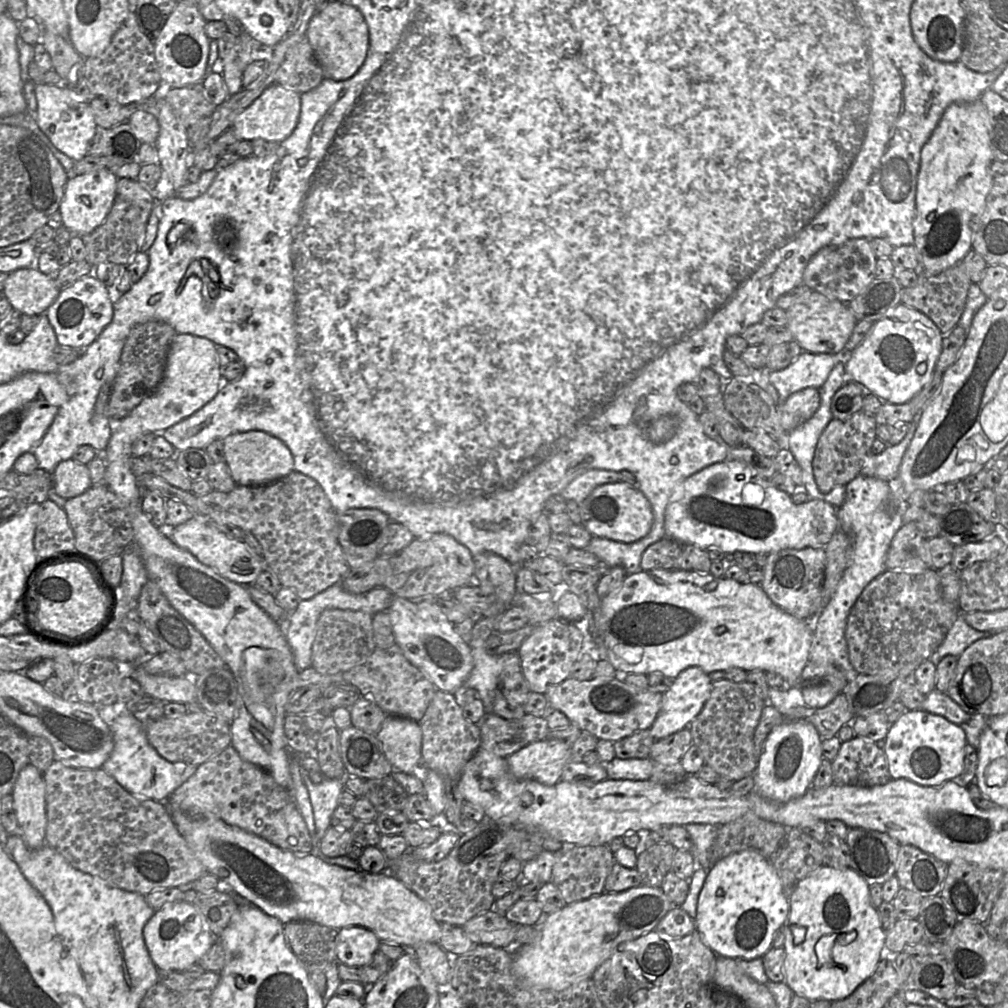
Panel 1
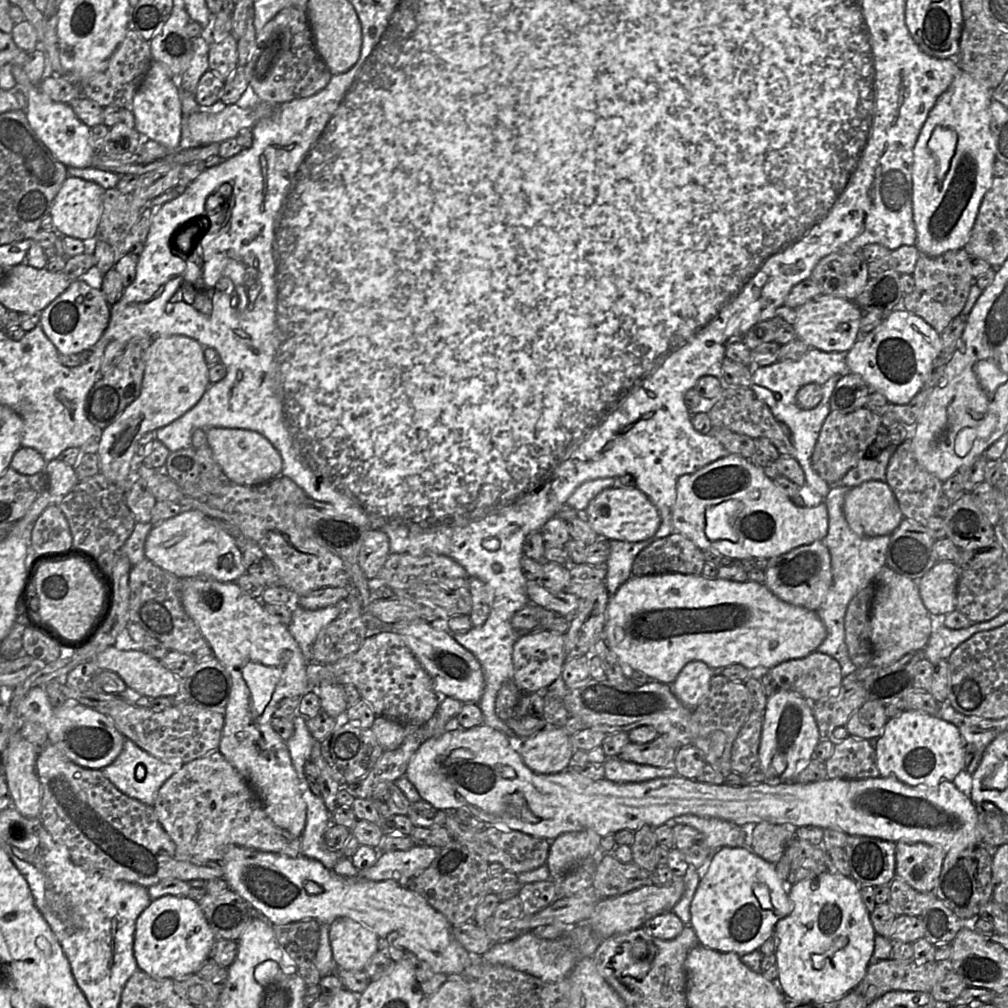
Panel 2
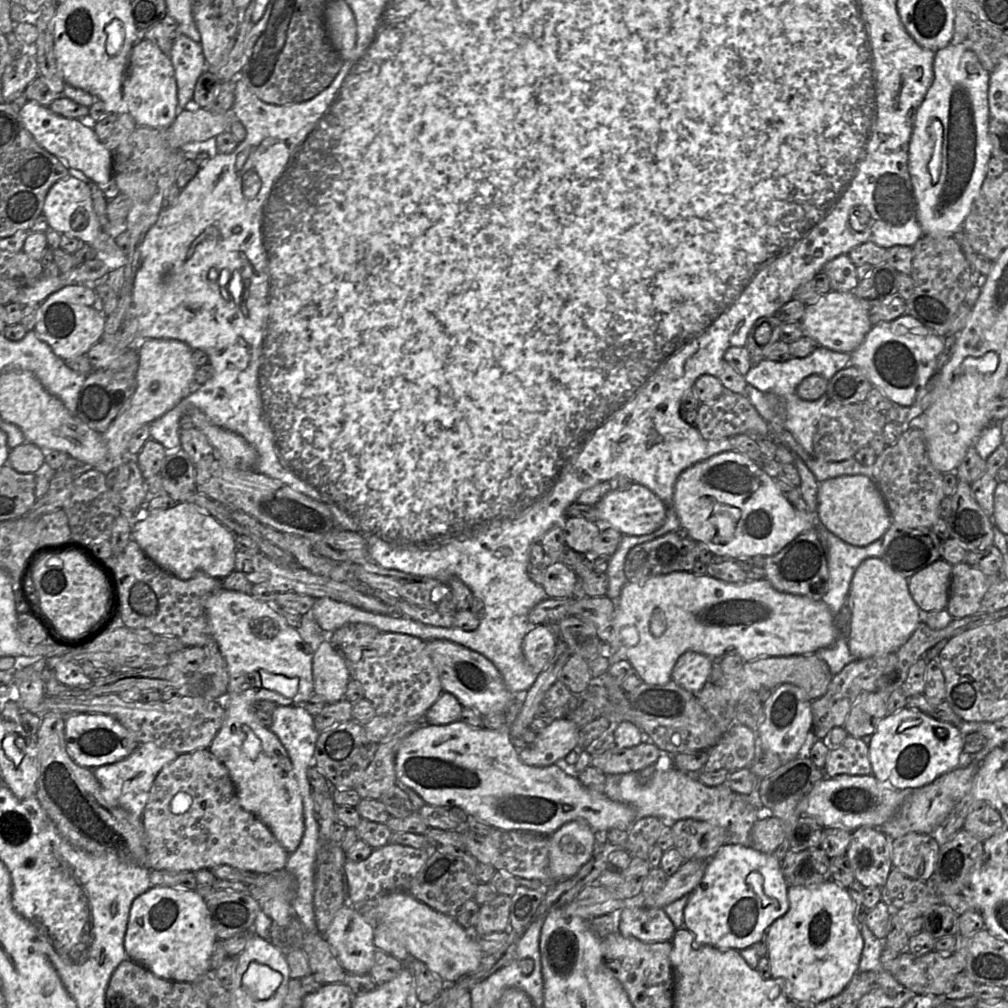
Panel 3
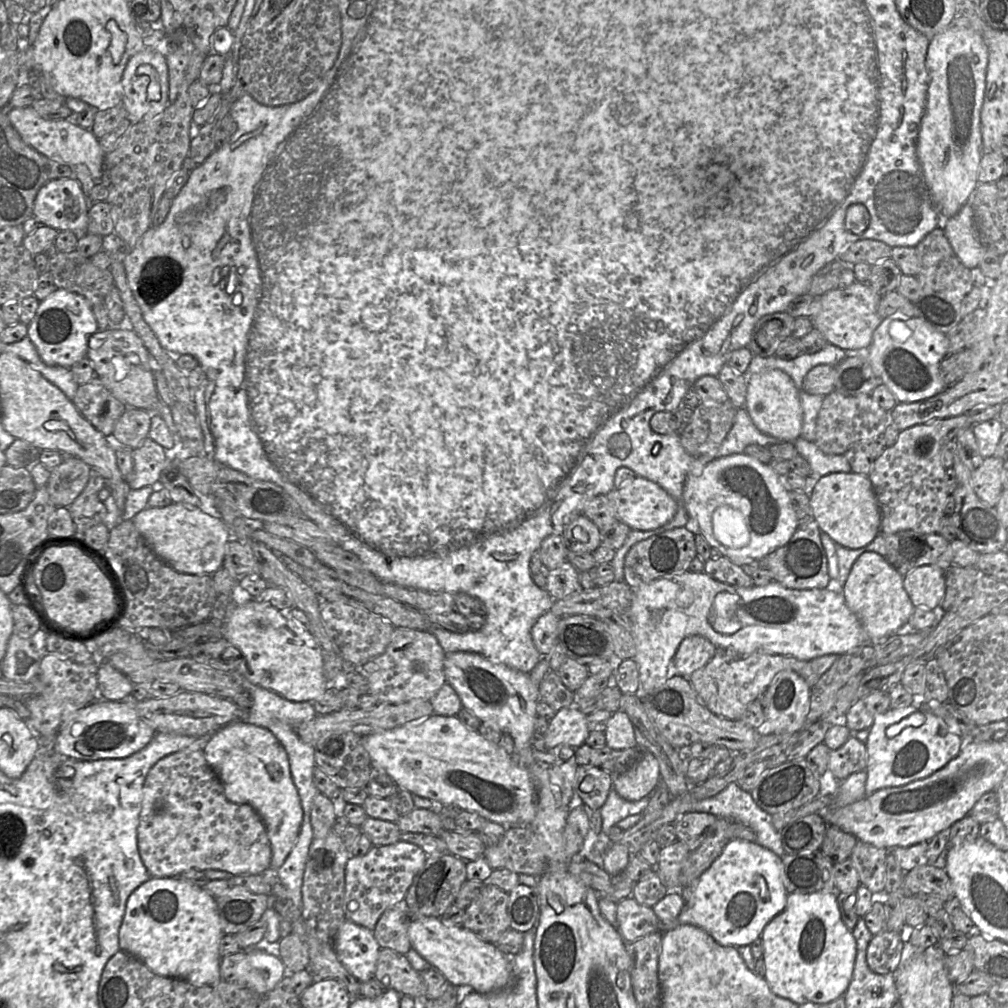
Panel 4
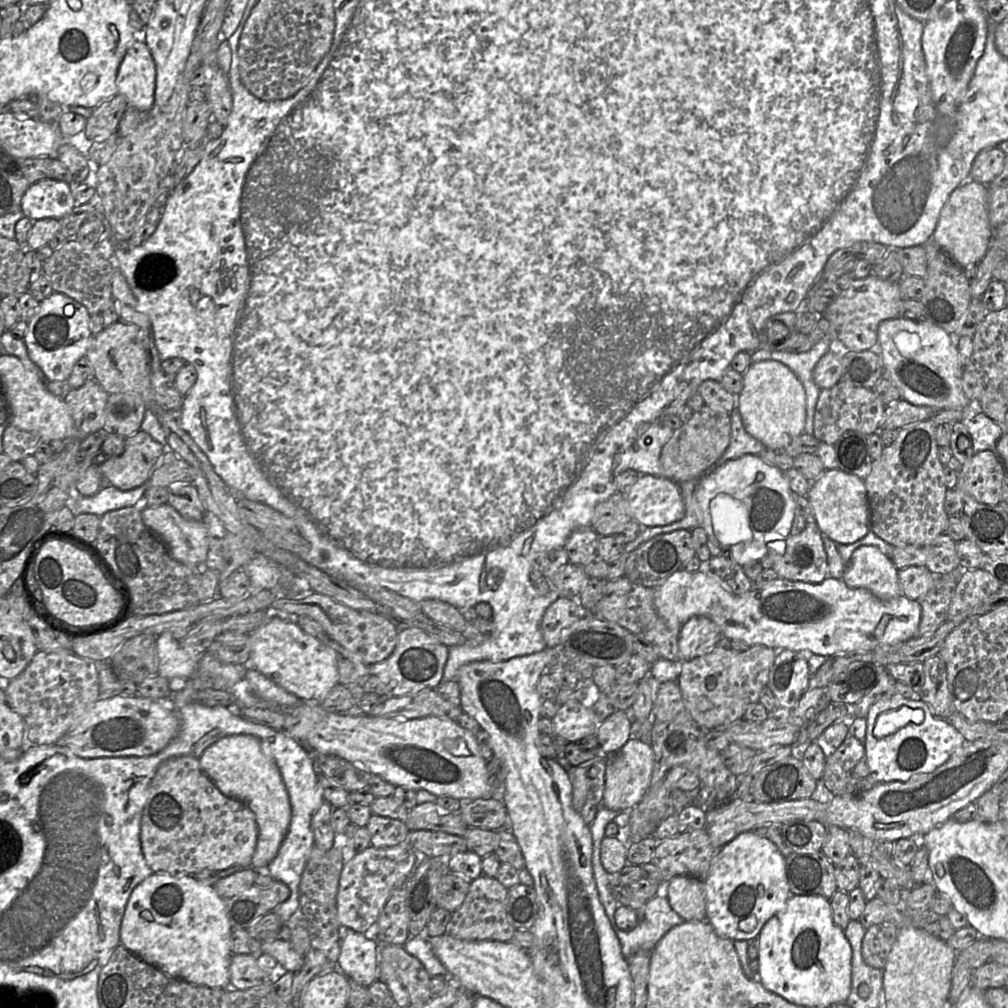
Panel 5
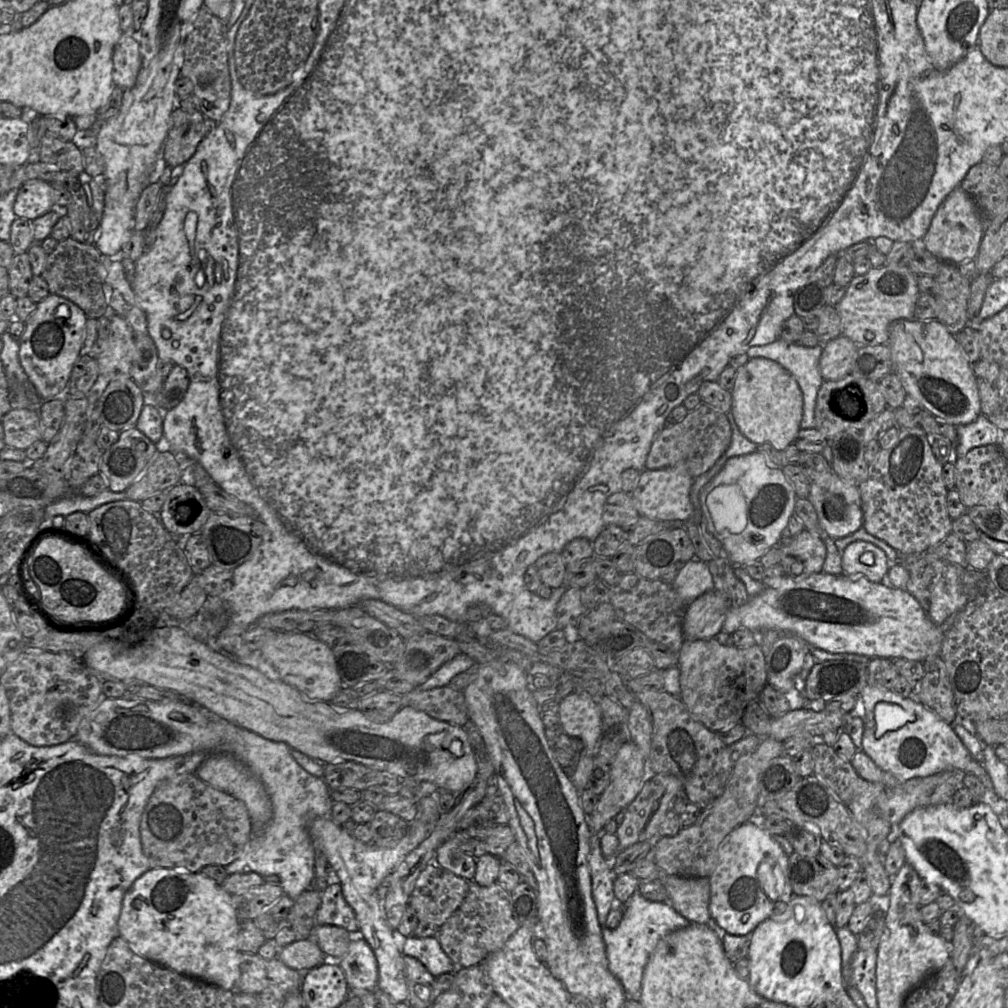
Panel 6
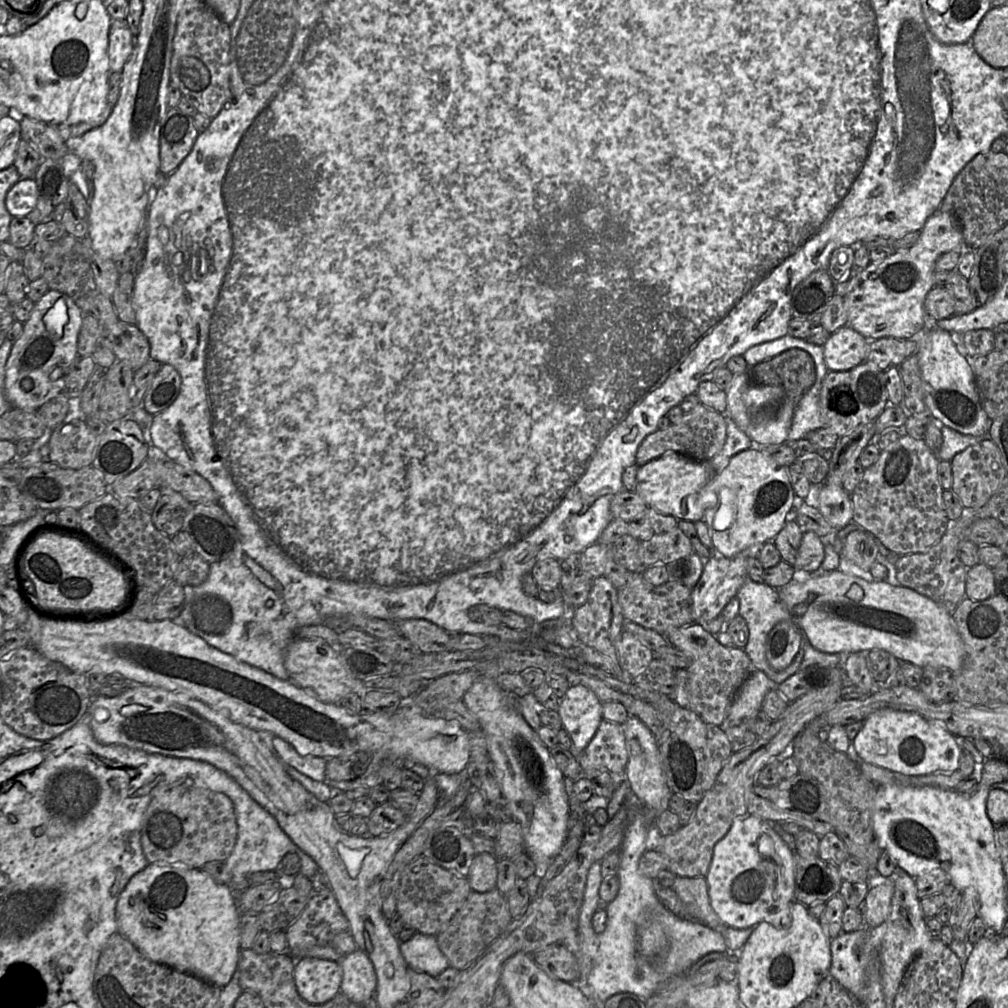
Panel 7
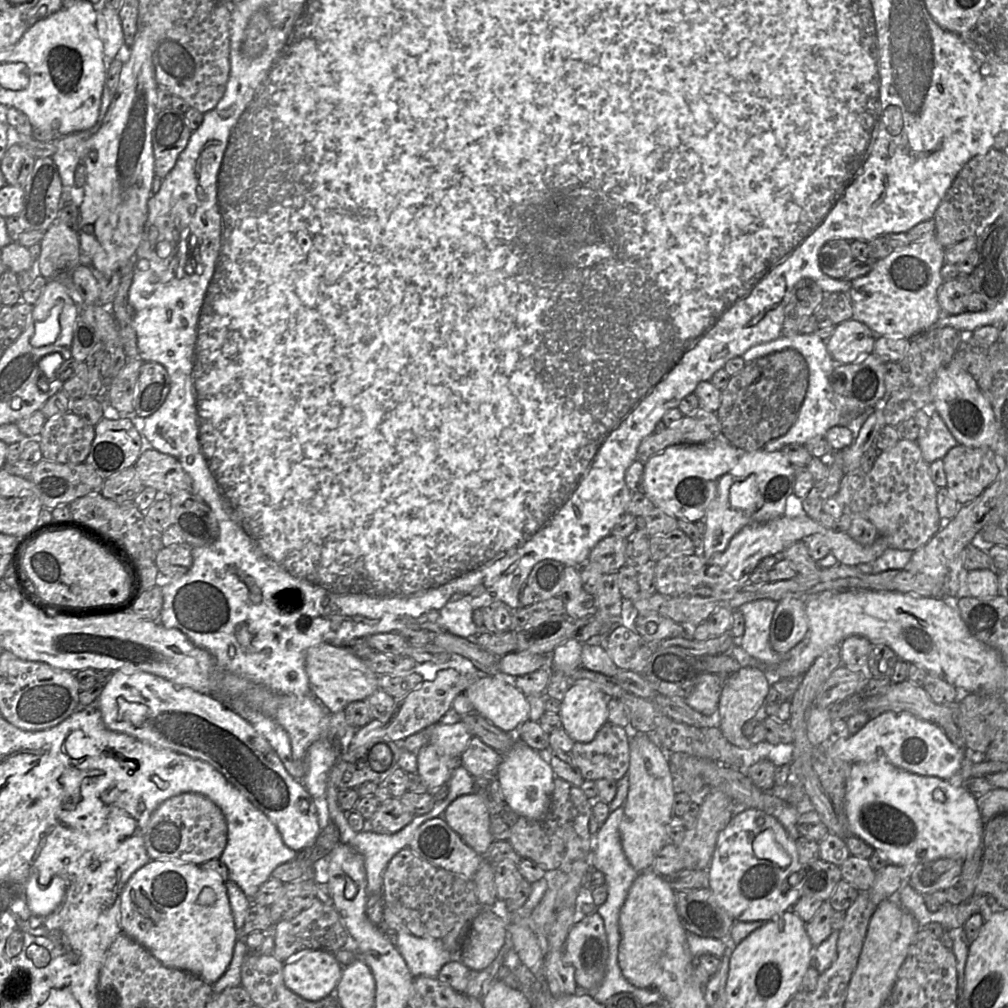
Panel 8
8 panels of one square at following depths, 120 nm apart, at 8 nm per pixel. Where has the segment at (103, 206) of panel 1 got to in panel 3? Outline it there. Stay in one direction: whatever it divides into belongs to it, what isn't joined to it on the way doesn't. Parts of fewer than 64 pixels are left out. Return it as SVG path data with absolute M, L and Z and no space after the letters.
M67 176L57 181L49 190L43 205L42 215L45 216L51 230L66 234L92 245L100 236L100 225L93 208L90 183L74 176Z

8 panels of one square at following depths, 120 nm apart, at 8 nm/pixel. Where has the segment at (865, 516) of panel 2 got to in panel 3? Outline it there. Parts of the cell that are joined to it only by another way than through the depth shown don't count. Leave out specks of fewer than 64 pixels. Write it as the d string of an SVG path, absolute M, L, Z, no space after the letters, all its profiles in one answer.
M846 475L819 483L817 522L844 542L868 546L882 539L892 524L886 502L875 481L865 475Z

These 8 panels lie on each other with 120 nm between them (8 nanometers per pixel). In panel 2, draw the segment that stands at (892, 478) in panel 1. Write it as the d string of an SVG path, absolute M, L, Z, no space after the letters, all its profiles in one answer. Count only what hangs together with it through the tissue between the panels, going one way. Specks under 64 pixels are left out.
M890 445L874 459L862 458L856 466L851 468L839 483L829 484L833 486L842 485L853 488L867 481L886 482L886 470L889 461L897 446Z

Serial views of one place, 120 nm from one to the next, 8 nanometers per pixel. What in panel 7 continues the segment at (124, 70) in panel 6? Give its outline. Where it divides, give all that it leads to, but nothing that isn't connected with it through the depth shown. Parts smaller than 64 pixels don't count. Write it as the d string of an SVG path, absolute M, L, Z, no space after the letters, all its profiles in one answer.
M111 20L108 36L108 59L110 72L122 72L135 48L135 37L125 20Z

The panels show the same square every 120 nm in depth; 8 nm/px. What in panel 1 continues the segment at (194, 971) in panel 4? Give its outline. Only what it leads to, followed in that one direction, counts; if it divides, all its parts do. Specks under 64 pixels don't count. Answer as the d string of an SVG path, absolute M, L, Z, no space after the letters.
M183 900L167 903L155 910L143 927L142 936L153 964L158 969L176 972L182 972L198 964L216 941L197 907Z

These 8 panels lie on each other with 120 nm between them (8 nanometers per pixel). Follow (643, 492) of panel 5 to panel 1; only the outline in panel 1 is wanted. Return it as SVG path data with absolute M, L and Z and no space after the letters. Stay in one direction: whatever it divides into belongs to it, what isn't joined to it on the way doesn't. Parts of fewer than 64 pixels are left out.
M623 482L603 484L579 504L582 524L593 536L621 543L643 539L650 532L654 514L645 495L637 488Z

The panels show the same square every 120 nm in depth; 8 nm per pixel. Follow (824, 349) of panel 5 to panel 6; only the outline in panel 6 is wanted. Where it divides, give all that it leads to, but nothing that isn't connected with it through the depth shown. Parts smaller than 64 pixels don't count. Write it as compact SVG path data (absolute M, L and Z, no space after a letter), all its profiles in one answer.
M777 339L767 344L751 347L746 354L752 358L766 358L784 366L796 381L806 381L809 392L814 393L814 401L824 381L819 370L817 356L822 354L823 344L807 350L796 342L785 342Z

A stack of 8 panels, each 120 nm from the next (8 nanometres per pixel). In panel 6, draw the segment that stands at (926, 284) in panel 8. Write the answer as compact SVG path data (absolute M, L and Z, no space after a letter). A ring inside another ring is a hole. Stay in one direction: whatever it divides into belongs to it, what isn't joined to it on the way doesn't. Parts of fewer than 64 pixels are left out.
M957 187L937 209L922 243L925 249L941 262L960 264L975 260L984 231L985 221L975 202L961 187ZM906 265L872 267L864 275L855 275L844 296L835 305L842 335L858 346L887 344L890 325L898 319L912 319L914 316L915 303L920 294L917 277Z

